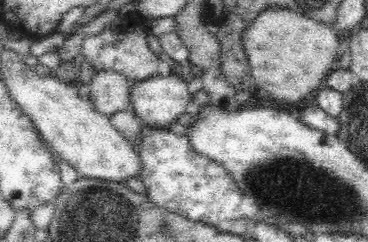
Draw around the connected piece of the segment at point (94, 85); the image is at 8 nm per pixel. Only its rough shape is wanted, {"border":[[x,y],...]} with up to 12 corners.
{"border":[[114,70],[91,77],[89,101],[110,116],[131,107],[132,83]]}

